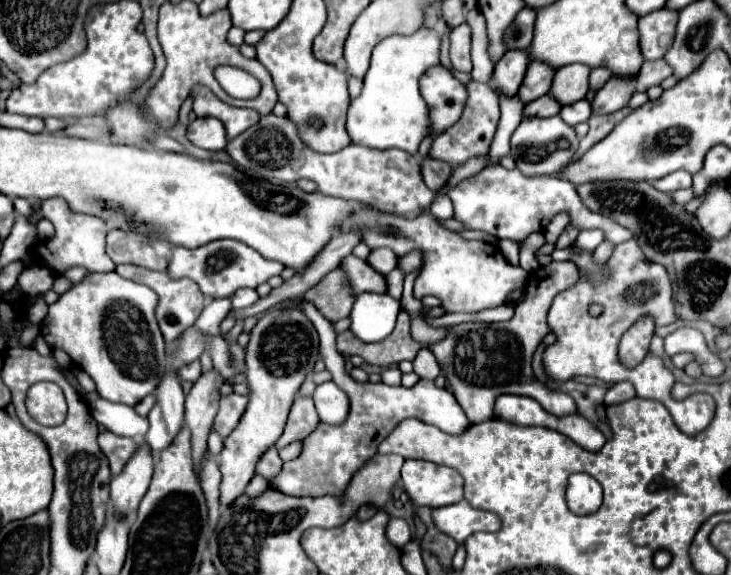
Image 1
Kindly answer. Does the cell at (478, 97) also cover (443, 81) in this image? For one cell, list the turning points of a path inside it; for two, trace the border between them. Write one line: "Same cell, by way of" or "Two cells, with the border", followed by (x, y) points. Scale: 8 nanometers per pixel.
Two cells, with the border (438, 134), (450, 128), (461, 117), (468, 98), (467, 89), (464, 84)

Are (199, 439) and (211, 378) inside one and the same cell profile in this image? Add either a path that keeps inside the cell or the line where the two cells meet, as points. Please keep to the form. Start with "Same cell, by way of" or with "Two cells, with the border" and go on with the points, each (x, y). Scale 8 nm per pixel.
Same cell, by way of (202, 409)

